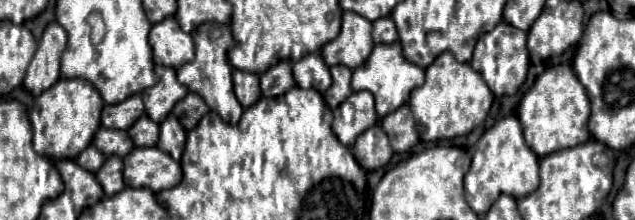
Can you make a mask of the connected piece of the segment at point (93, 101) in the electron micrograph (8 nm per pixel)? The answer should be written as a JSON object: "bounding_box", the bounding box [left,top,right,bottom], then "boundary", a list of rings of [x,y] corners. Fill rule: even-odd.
{"bounding_box":[32,79,101,161],"boundary":[[[59,79],[53,87],[37,97],[37,107],[43,126],[32,126],[33,148],[36,153],[51,161],[77,159],[77,153],[91,145],[93,133],[97,133],[101,127],[101,95],[85,79]]]}

